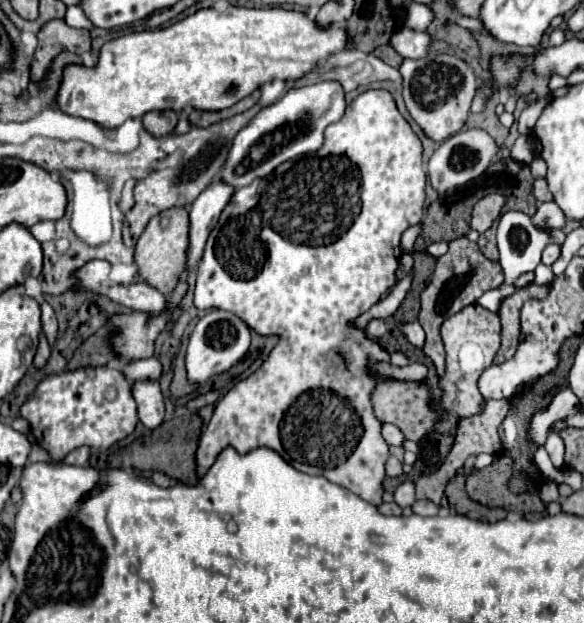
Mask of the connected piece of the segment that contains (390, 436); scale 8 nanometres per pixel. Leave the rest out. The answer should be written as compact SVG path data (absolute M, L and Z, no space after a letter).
M386 423L386 425L382 427L382 435L384 435L384 439L386 439L386 443L388 443L388 445L402 447L402 445L404 445L404 441L406 441L404 433L402 433L396 425L392 425L392 423Z

